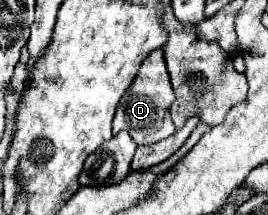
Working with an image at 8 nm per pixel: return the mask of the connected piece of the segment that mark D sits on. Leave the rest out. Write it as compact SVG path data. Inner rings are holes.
M164 47L152 51L140 65L140 71L128 91L122 95L114 123L112 123L112 133L116 135L118 131L128 131L130 137L136 141L136 145L152 145L156 141L162 141L170 137L176 129L170 119L170 105L174 101L174 91L170 85L170 75L164 63Z

